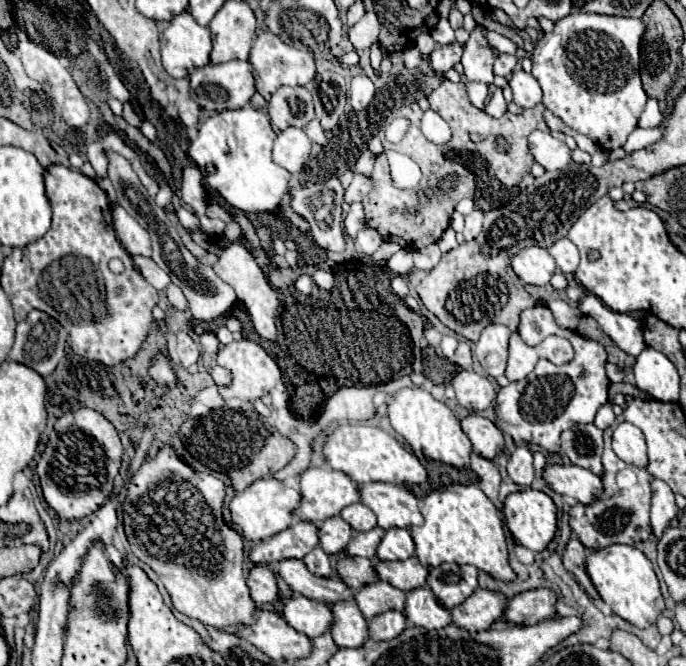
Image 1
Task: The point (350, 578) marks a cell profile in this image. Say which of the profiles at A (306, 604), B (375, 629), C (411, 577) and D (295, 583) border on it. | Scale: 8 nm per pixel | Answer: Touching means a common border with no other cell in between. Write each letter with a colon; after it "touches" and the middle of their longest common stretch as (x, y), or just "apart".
A: apart
B: apart
C: touches (374, 570)
D: touches (345, 583)

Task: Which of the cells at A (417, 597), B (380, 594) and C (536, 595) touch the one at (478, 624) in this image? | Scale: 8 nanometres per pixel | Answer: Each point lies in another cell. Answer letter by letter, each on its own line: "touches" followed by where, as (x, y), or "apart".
A: touches (450, 616)
B: apart
C: touches (503, 609)

